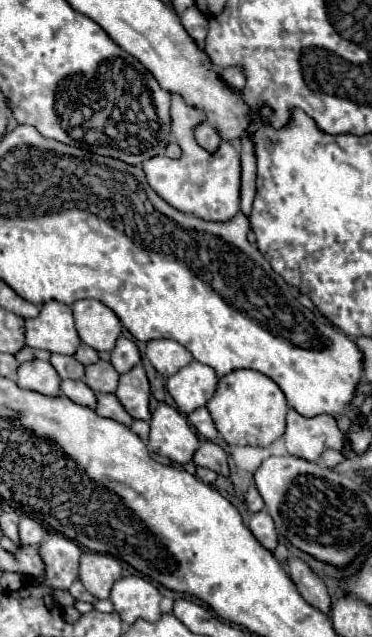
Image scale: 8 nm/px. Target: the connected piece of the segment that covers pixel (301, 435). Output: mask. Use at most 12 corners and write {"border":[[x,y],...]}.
{"border":[[287,412],[289,454],[311,462],[347,442],[333,416]]}

